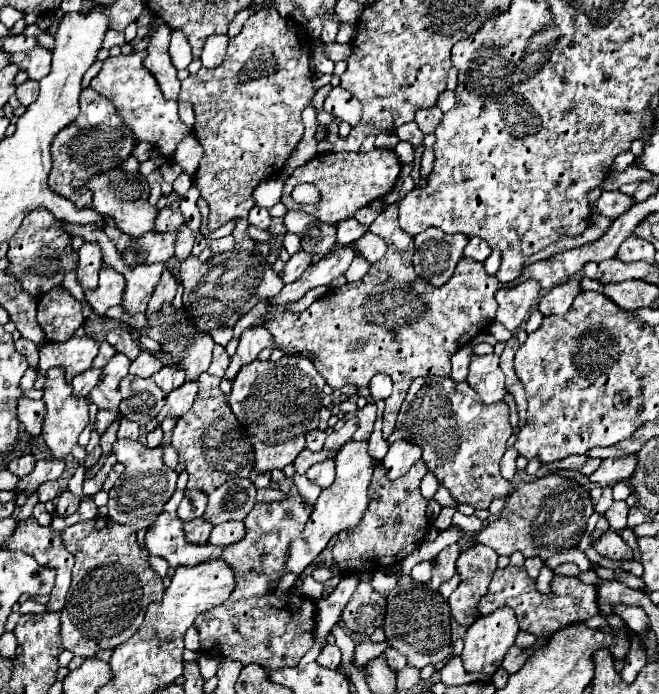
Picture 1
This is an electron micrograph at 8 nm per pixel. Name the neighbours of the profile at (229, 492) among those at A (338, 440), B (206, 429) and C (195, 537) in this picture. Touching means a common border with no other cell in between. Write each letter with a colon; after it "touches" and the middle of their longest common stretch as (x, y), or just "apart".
A: apart
B: touches (229, 479)
C: touches (207, 520)

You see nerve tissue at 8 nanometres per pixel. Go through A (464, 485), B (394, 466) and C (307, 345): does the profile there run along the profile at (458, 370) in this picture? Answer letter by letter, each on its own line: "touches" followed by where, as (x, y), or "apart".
A: touches (455, 380)
B: apart
C: touches (453, 354)

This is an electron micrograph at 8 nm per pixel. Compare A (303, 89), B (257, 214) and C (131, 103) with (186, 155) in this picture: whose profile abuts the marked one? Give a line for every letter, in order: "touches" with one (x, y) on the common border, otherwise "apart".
A: touches (202, 152)
B: apart
C: touches (178, 143)

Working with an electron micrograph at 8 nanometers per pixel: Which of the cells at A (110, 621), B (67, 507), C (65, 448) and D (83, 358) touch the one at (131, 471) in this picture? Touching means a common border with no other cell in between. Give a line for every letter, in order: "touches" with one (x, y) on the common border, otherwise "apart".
A: touches (121, 524)
B: apart
C: apart
D: apart

